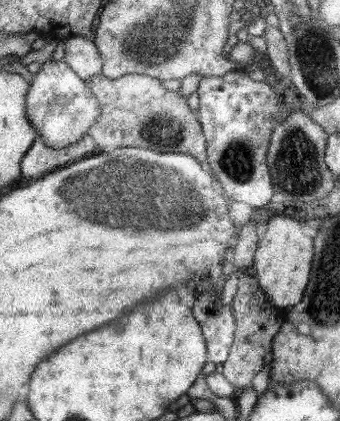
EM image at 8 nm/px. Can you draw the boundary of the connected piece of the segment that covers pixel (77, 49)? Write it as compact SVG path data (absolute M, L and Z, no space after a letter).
M75 37L66 40L63 59L86 82L102 74L102 59L92 38Z

